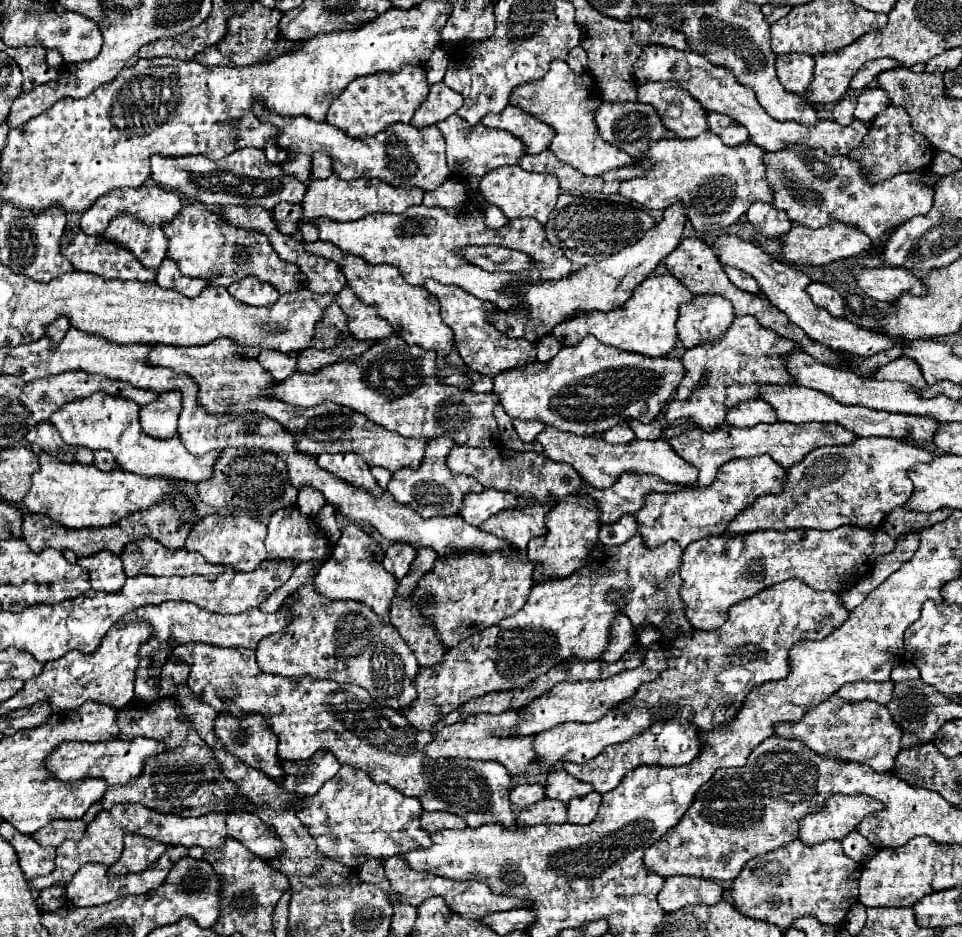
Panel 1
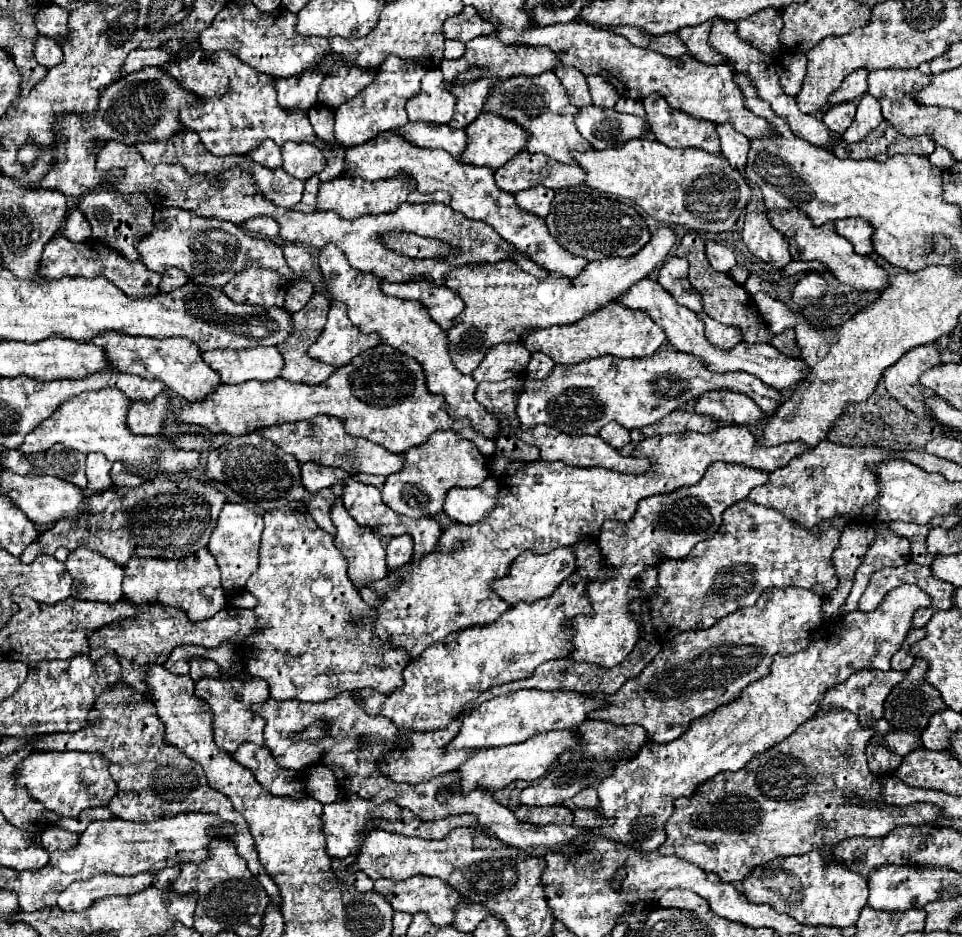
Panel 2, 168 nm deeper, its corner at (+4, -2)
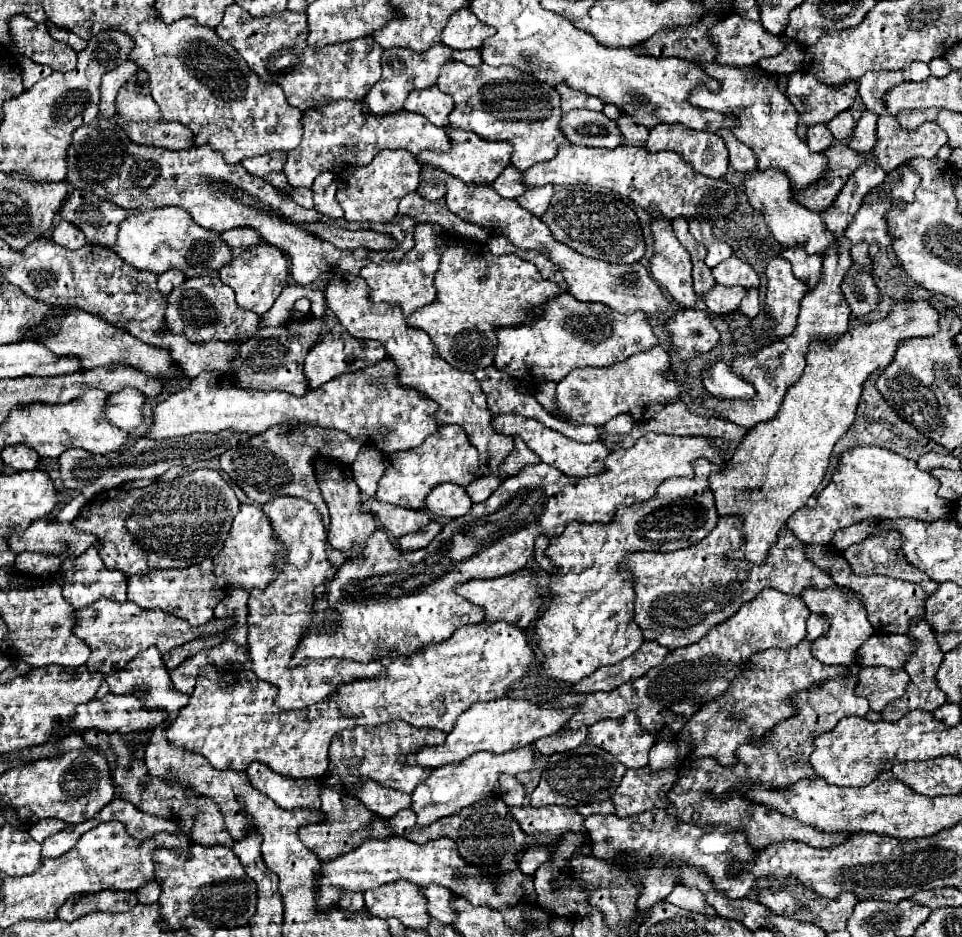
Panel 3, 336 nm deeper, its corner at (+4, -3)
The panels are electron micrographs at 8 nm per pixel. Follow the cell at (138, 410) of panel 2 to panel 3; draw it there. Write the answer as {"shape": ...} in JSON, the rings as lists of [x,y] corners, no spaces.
{"shape":[[[123,389],[119,393],[113,393],[107,403],[107,419],[117,425],[119,429],[131,433],[135,431],[143,421],[143,405],[147,403],[147,397],[141,395],[137,389]]]}

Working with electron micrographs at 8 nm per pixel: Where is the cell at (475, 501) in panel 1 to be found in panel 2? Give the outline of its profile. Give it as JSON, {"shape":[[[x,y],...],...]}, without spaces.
{"shape":[[[487,478],[483,484],[473,488],[451,488],[447,492],[443,512],[461,524],[475,524],[481,520],[489,510],[495,508],[495,498],[499,492],[499,484],[495,478]]]}

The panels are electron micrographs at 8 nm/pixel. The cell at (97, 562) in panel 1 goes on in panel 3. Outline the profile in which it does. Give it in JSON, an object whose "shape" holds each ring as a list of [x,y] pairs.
{"shape":[[[89,549],[85,551],[81,557],[69,557],[61,563],[59,571],[53,575],[53,579],[61,585],[63,589],[63,597],[67,603],[71,603],[75,609],[83,609],[87,605],[91,605],[93,601],[107,597],[113,601],[125,601],[127,599],[127,575],[121,571],[111,571],[103,565],[97,549]]]}

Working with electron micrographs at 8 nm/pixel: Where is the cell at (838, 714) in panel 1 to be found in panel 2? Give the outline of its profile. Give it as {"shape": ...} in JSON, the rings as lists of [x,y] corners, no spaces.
{"shape":[[[861,670],[849,676],[845,684],[829,690],[823,702],[823,708],[835,706],[841,710],[849,710],[857,714],[861,726],[871,726],[879,718],[883,718],[883,702],[905,678],[905,672],[897,670]]]}

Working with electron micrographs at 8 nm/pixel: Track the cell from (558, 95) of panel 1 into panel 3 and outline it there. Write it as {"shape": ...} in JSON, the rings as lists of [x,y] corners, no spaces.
{"shape":[[[451,59],[441,67],[437,87],[439,91],[449,93],[455,101],[449,125],[453,125],[453,129],[473,131],[483,139],[511,141],[511,163],[517,169],[527,171],[539,161],[549,161],[555,157],[559,145],[569,145],[569,139],[561,133],[559,125],[563,111],[559,107],[559,93],[555,87],[537,81],[529,73],[513,69],[513,65],[491,67],[481,63],[477,67],[469,67]]]}

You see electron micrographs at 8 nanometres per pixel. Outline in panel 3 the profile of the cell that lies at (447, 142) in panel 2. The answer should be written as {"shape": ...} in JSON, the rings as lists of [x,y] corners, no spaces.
{"shape":[[[333,101],[321,109],[303,113],[303,139],[301,145],[287,153],[285,175],[293,187],[311,187],[315,177],[323,171],[351,171],[369,165],[373,157],[383,149],[405,149],[413,155],[421,151],[443,153],[451,149],[451,141],[445,129],[425,121],[421,115],[409,111],[391,113],[385,117],[373,117],[365,103]]]}

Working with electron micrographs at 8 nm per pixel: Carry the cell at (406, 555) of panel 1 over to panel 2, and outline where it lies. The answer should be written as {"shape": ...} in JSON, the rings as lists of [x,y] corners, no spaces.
{"shape":[[[409,534],[391,538],[387,546],[387,566],[389,568],[399,568],[407,564],[413,556],[413,538]]]}

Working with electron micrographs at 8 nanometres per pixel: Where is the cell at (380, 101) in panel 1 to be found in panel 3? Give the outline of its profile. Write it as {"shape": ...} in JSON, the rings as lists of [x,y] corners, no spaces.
{"shape":[[[443,43],[433,45],[425,53],[415,53],[411,49],[401,49],[401,47],[393,47],[393,49],[383,51],[383,57],[381,57],[383,75],[375,83],[375,87],[367,93],[367,97],[363,99],[365,105],[369,107],[369,111],[375,117],[383,117],[383,115],[389,115],[389,113],[403,111],[403,103],[405,103],[405,99],[407,99],[407,95],[411,91],[425,89],[425,87],[435,85],[437,75],[439,75],[439,69],[441,69],[441,65],[447,59],[451,59],[451,49],[447,45],[443,45]]]}

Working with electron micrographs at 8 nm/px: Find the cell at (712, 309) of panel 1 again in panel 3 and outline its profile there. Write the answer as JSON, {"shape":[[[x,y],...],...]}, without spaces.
{"shape":[[[651,217],[655,251],[651,257],[651,275],[669,291],[681,307],[695,307],[697,295],[691,281],[691,257],[679,245],[671,223],[661,217]]]}

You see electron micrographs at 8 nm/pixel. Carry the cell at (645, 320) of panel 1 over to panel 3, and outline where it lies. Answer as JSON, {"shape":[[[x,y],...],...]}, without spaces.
{"shape":[[[565,293],[555,299],[551,299],[545,307],[541,317],[531,323],[531,325],[519,325],[519,327],[501,327],[497,329],[497,355],[495,355],[495,367],[509,373],[513,379],[527,381],[533,385],[539,379],[551,379],[551,381],[561,381],[569,371],[579,369],[579,367],[607,367],[619,361],[629,359],[635,353],[649,351],[657,347],[657,337],[647,321],[645,313],[631,313],[631,315],[621,315],[607,305],[601,303],[581,303],[573,295]]]}

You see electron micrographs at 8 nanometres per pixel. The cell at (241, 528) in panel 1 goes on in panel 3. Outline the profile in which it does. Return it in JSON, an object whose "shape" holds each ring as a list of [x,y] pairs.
{"shape":[[[241,505],[239,513],[233,519],[229,537],[225,539],[223,549],[215,557],[215,575],[225,589],[265,589],[273,579],[271,561],[277,555],[277,541],[271,539],[271,527],[267,515],[255,505]]]}

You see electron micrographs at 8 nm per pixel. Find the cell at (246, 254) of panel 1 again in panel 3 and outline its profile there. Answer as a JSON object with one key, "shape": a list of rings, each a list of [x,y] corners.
{"shape":[[[159,207],[131,215],[119,225],[119,237],[113,251],[135,269],[145,269],[157,275],[167,269],[179,269],[185,277],[203,277],[221,271],[233,261],[233,253],[229,245],[221,241],[221,235],[195,225],[189,213],[181,207]]]}

